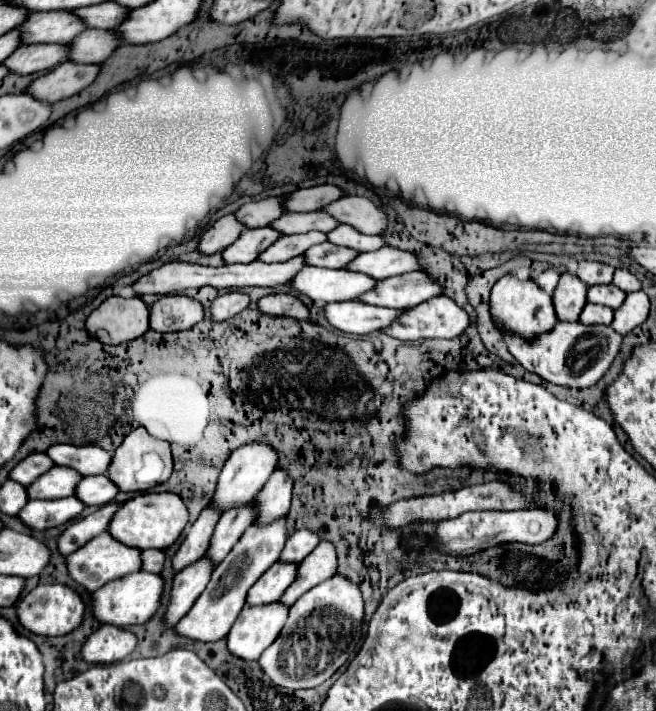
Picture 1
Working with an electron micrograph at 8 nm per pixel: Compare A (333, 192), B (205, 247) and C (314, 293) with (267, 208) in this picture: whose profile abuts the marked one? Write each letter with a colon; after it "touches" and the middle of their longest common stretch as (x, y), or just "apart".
A: touches (285, 203)
B: touches (240, 220)
C: apart

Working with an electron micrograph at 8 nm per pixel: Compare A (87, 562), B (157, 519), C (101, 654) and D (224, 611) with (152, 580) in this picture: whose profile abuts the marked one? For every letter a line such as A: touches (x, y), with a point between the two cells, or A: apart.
A: touches (117, 579)
B: apart
C: touches (115, 625)
D: apart

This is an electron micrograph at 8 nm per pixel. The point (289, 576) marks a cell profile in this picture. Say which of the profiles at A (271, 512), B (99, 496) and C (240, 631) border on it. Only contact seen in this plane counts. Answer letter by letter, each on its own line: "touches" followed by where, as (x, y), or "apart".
A: apart
B: apart
C: touches (263, 604)

